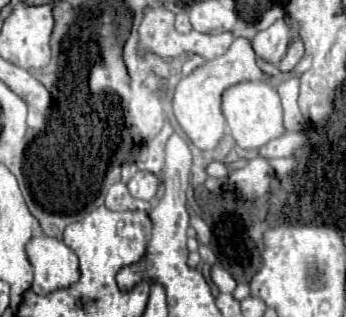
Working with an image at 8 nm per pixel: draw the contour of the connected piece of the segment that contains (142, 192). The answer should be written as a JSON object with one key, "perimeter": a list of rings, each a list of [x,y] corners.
{"perimeter":[[[138,172],[130,182],[128,182],[128,190],[134,198],[140,200],[152,200],[158,192],[158,178],[152,176],[150,172]]]}

